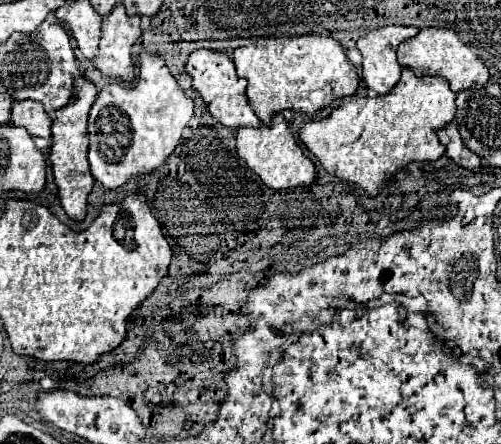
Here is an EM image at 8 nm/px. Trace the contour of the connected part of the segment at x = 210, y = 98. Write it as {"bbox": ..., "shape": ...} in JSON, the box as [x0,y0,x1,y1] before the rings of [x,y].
{"bbox":[187,49,261,131],"shape":[[[207,49],[193,51],[187,61],[187,73],[193,77],[191,89],[201,95],[203,103],[207,105],[207,111],[211,113],[211,117],[215,117],[215,121],[229,127],[231,131],[235,131],[239,127],[259,127],[261,125],[259,117],[253,113],[247,97],[245,97],[247,79],[237,77],[229,55],[219,53],[219,51],[207,51]]]}

